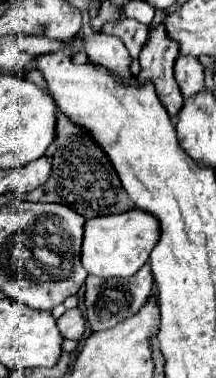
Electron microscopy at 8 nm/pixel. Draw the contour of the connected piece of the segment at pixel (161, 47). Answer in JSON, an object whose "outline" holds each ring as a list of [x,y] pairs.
{"outline":[[[159,25],[155,31],[149,33],[149,41],[139,55],[141,71],[135,77],[137,85],[153,83],[159,101],[163,103],[163,107],[169,111],[171,117],[175,117],[183,107],[183,95],[173,77],[173,65],[177,57],[179,57],[177,45],[167,37],[163,25]]]}

